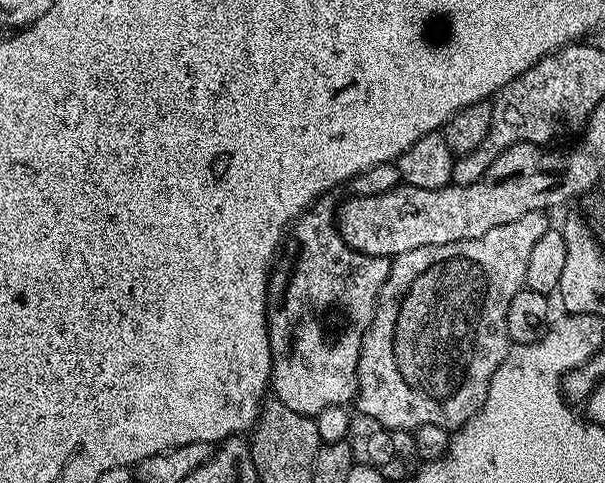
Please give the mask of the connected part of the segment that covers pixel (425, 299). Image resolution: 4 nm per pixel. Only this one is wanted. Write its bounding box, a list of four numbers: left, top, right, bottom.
[355,212,551,431]

